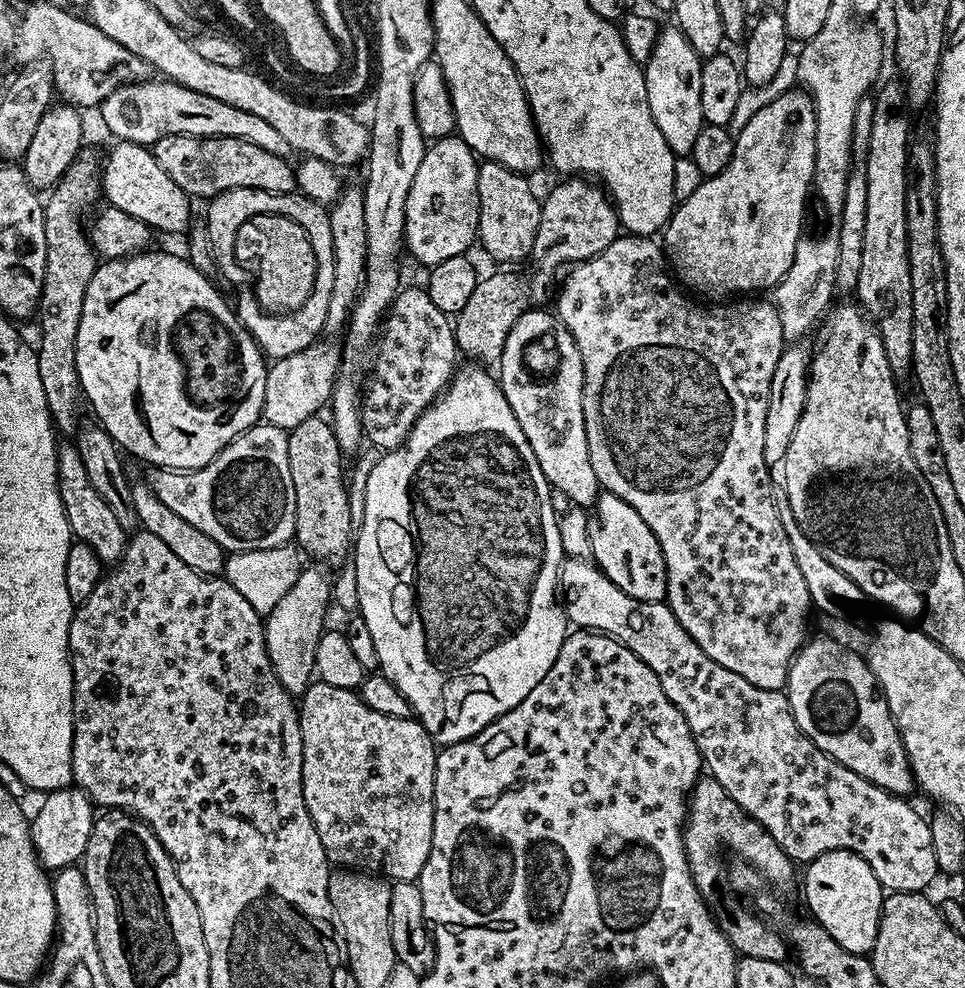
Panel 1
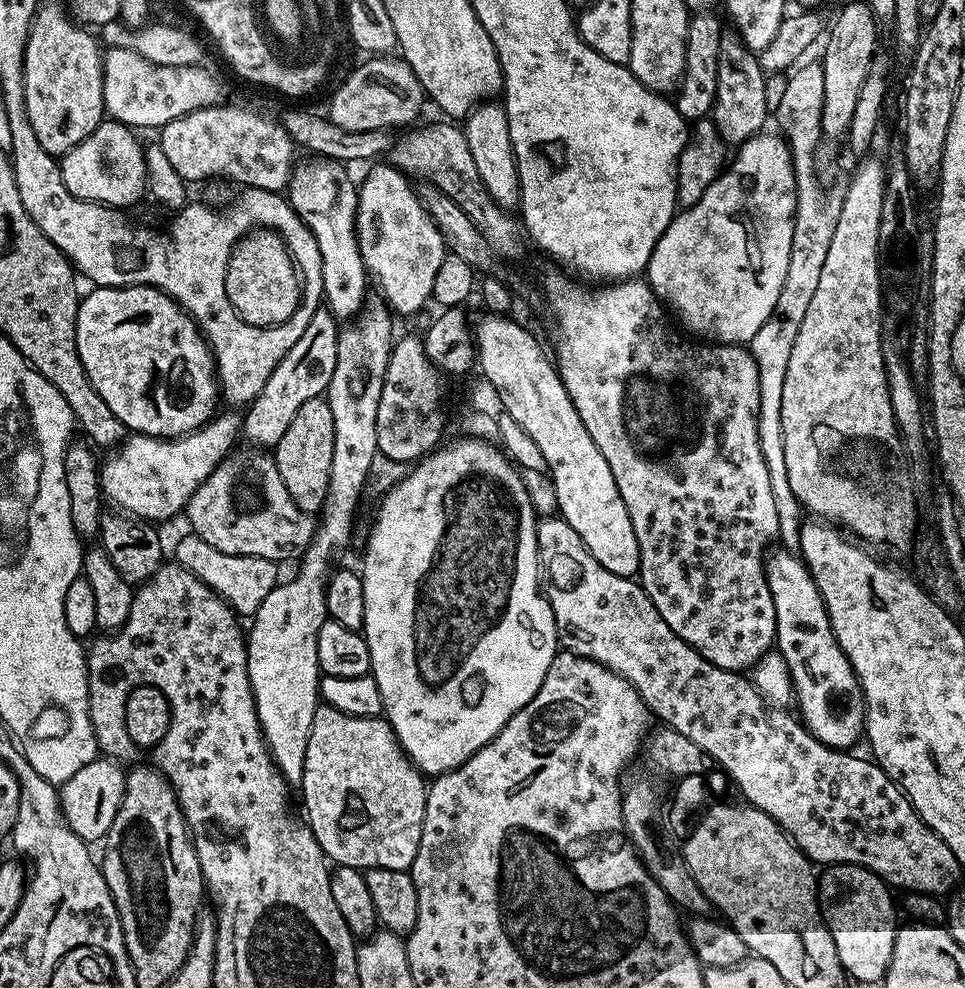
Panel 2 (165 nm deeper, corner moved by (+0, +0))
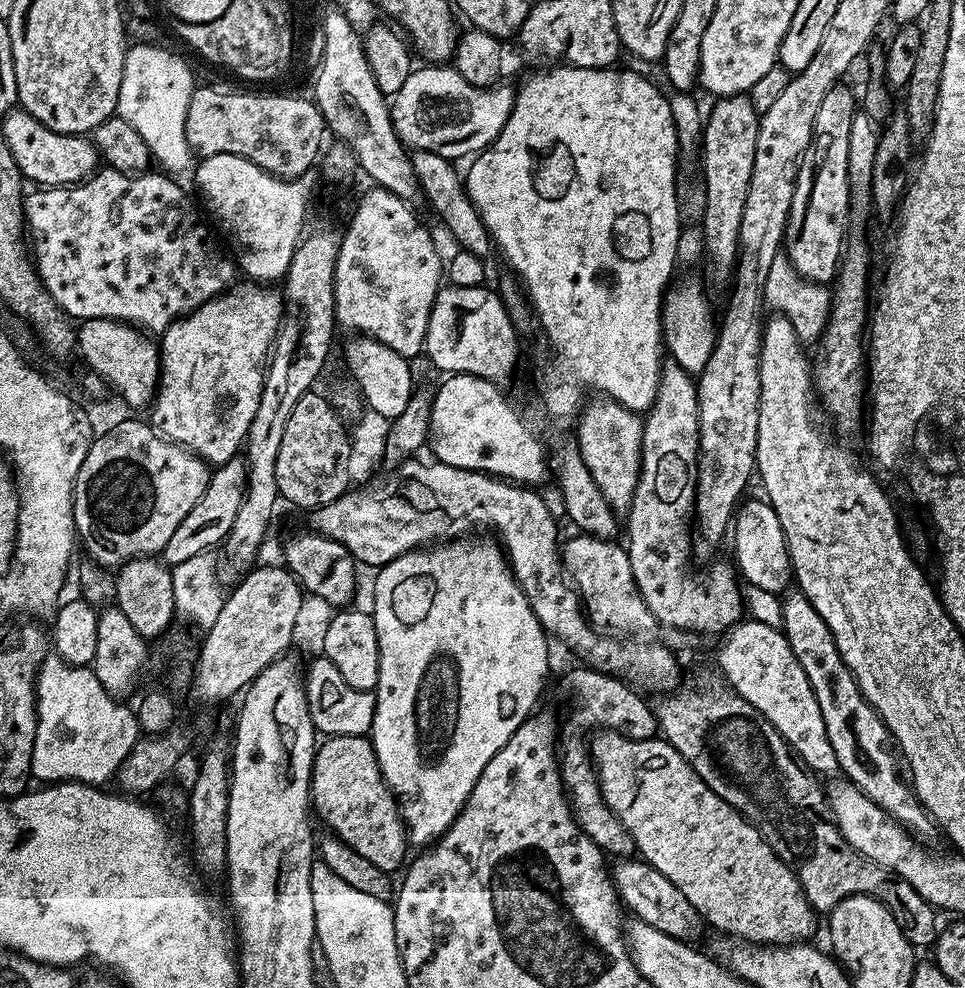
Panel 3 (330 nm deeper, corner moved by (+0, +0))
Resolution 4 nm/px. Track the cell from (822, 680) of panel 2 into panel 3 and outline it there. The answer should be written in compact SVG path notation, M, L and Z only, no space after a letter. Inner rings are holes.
M745 499L739 505L735 515L737 530L730 546L731 549L736 550L735 565L749 585L780 594L789 587L788 583L793 583L792 559L788 553L788 543L784 537L782 522L778 522L778 514L774 506L769 504L767 499L759 499Z

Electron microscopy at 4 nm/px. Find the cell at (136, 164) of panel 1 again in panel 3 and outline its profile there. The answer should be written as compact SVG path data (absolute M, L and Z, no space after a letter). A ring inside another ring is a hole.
M13 110L3 117L4 136L14 162L25 181L33 180L36 186L63 186L78 184L97 171L100 157L93 141L87 135L71 136L42 126L29 112Z

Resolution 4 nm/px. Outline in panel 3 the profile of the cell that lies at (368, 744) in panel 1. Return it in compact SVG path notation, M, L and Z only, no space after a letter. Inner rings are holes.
M329 736L317 747L310 804L339 840L374 862L378 870L392 874L400 863L405 863L404 855L410 849L408 830L392 789L380 772L368 736Z

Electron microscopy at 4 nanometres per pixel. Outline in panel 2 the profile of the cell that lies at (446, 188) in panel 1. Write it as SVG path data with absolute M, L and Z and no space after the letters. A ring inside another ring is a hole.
M380 163L372 166L377 168L369 170L364 185L361 183L358 188L360 201L356 211L356 237L360 247L360 257L364 267L368 269L369 277L375 286L377 284L380 287L379 295L393 313L416 312L424 303L432 300L434 278L438 274L438 266L442 266L446 255L444 239L428 211L416 197L416 188L408 185L409 177L399 168L393 168L391 163Z

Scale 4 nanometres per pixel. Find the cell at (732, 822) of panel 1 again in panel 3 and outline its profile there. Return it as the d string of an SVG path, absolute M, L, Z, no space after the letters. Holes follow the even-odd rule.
M591 666L579 667L568 676L568 692L572 695L573 704L572 716L562 720L558 728L560 780L564 783L568 805L572 807L572 815L575 816L580 829L605 853L613 852L616 858L628 858L634 852L632 839L615 812L604 805L604 796L600 793L600 781L596 778L594 761L590 755L590 746L586 740L580 740L580 731L583 730L584 724L592 724L595 720L600 726L607 726L612 730L623 729L624 719L640 708L641 693L623 679L609 676L607 672L597 672Z

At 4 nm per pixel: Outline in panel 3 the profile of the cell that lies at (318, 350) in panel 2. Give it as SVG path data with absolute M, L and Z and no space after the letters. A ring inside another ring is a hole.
M243 459L228 460L211 473L203 496L194 504L193 510L179 523L178 529L170 536L170 541L163 548L161 557L171 567L176 567L190 558L203 555L210 547L221 545L228 536L230 527L242 504L248 482L248 466Z

